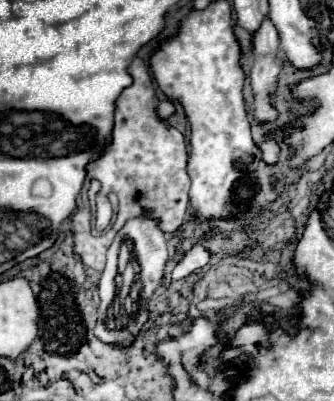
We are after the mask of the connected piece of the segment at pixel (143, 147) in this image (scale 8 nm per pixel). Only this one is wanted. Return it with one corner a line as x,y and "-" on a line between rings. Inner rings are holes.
134,58
134,62
130,64
130,74
134,78
134,84
120,94
116,106
116,124
112,134
114,142
104,150
102,158
90,164
88,180
102,180
102,186
106,190
114,190
118,194
120,228
126,220
144,216
152,218
162,232
176,234
188,216
190,176
186,174
186,138
182,132
158,118
154,102
156,92
148,64
140,58

